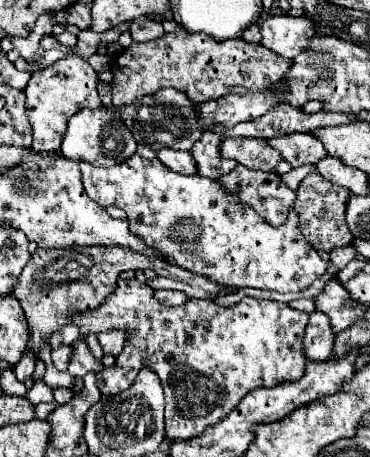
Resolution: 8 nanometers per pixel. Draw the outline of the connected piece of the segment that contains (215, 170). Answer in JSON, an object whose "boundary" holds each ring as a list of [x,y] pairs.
{"boundary":[[[204,133],[198,139],[198,143],[194,143],[194,147],[190,149],[190,155],[196,161],[196,173],[200,177],[218,179],[236,167],[234,159],[220,157],[220,153],[218,153],[220,141],[222,141],[222,137],[218,133]]]}

